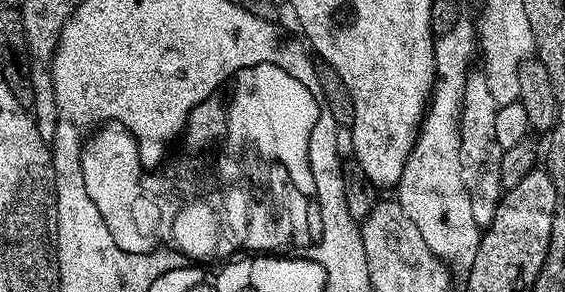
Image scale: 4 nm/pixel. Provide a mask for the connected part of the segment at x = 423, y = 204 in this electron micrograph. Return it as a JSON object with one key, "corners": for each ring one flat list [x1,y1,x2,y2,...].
{"corners":[[460,16,453,26,451,31,446,32,443,36,435,39,434,41,434,87,431,90,431,102,427,107,426,113,423,115,422,125,419,126,418,137,414,140,414,147,412,152,408,156,408,160,404,164,404,172,400,176,398,185,396,187,396,200,404,208,404,212,408,216,408,220,412,220,412,224,416,224,420,228,420,236,424,239,424,244,428,244,428,248,432,249,434,255,440,258,442,261,451,264,455,269,457,268,461,271,460,273,469,273,472,266,472,262,476,258,476,252,479,251,479,240,482,235,481,227,479,227,472,217,472,208,468,201,467,189,464,188,464,180,461,175,460,168,460,132,459,132,459,112,461,110,461,100,463,94,464,84,466,83,466,75,470,72,471,66,470,62,472,56,477,53,478,50,478,38,477,38,477,27,475,23,470,22,466,19,466,16]]}

